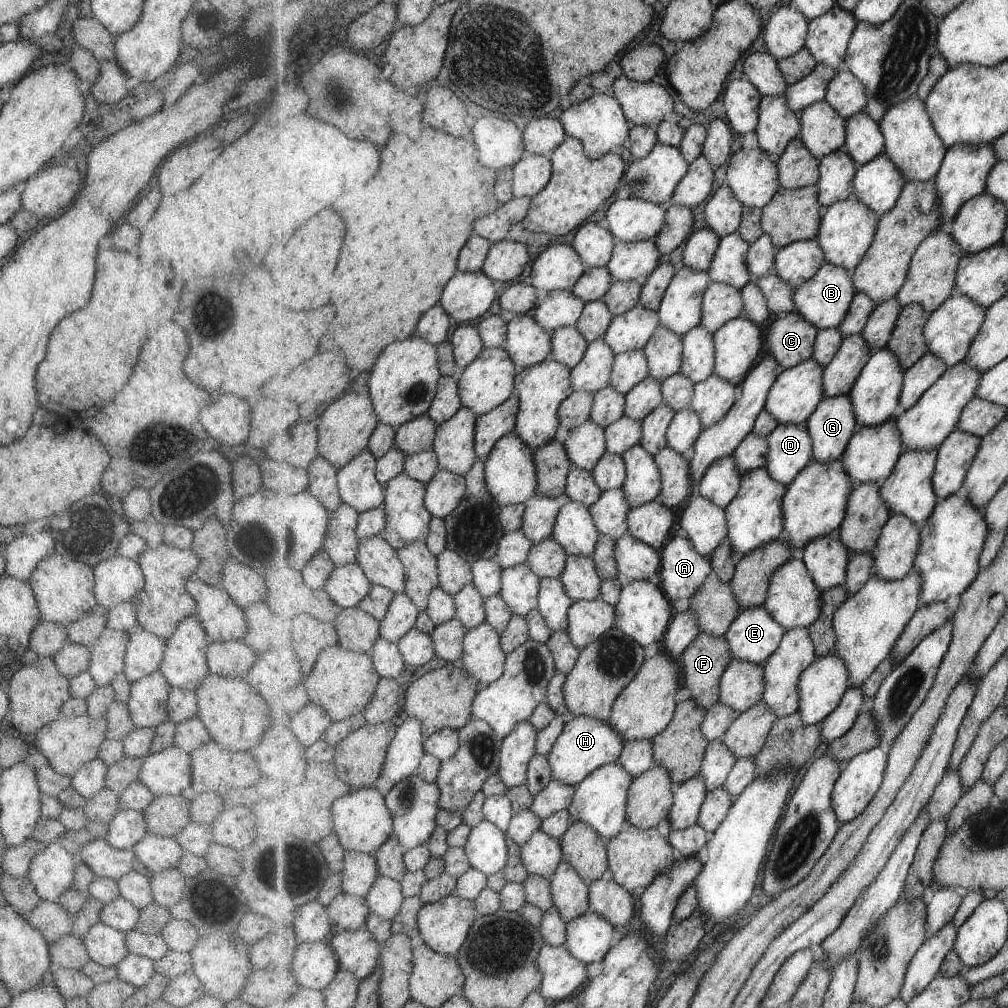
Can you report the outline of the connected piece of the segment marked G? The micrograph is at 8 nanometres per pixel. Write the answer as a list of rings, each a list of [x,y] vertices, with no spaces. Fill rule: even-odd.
[[[849,393],[825,397],[805,424],[814,442],[813,459],[822,463],[839,460],[860,428],[859,422]]]

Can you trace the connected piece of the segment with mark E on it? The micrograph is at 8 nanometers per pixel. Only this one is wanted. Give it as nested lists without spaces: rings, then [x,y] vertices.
[[[761,605],[741,611],[725,635],[734,658],[761,665],[775,654],[785,633],[785,627]]]

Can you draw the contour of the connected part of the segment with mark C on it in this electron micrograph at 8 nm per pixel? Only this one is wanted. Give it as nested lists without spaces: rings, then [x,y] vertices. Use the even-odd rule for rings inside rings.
[[[800,312],[783,315],[769,328],[767,352],[780,360],[783,370],[797,366],[814,356],[817,325],[807,320]]]

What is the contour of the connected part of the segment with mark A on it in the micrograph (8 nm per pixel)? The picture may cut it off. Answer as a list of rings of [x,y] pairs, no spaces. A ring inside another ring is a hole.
[[[676,536],[669,544],[666,544],[662,548],[662,559],[664,560],[664,567],[661,568],[661,578],[659,578],[658,583],[671,602],[681,600],[681,598],[691,600],[714,571],[712,558],[702,555],[693,544],[693,541],[687,537]]]

